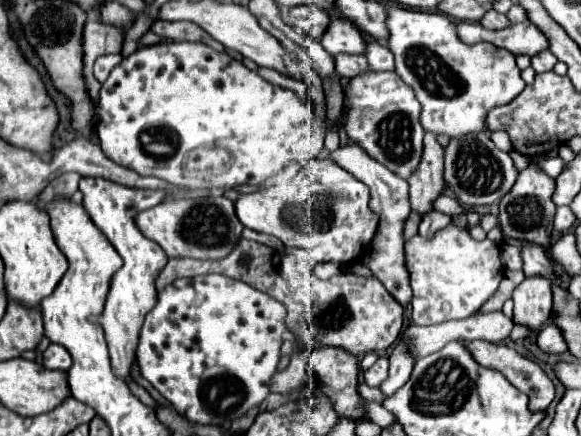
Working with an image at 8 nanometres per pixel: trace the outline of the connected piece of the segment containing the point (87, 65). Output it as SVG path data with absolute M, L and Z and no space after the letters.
M92 17L88 19L86 31L84 31L84 81L86 81L86 89L94 103L100 91L100 83L92 77L92 63L100 55L120 53L122 45L124 45L122 29L108 25L108 23L94 21Z

